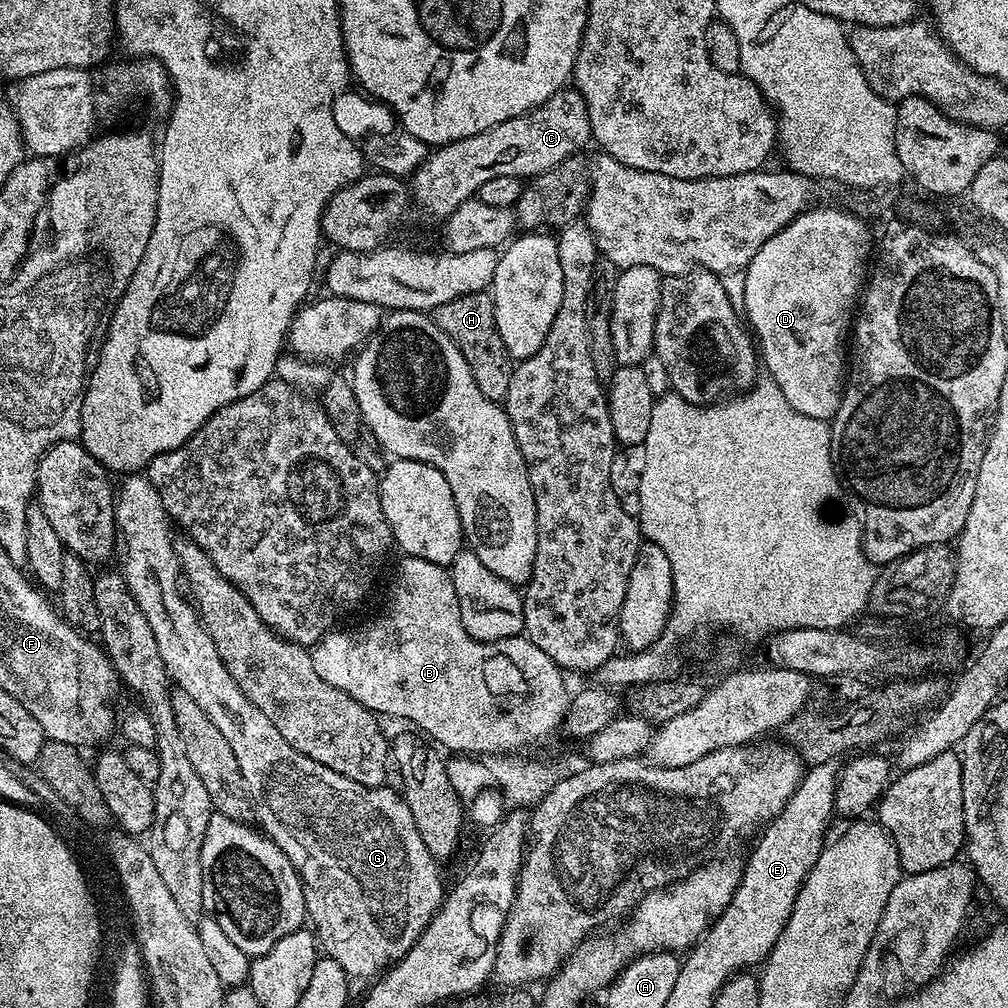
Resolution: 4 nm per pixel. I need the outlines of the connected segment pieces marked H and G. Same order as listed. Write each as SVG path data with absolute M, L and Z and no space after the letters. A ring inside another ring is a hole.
M487 291L462 294L462 298L442 302L442 306L433 308L430 315L432 321L451 338L454 346L458 346L462 358L466 358L470 374L474 374L474 382L478 382L478 390L482 390L486 398L504 401L506 390L510 390L514 359L495 324L495 304L491 295Z
M128 474L121 480L124 481L118 484L118 491L114 496L116 530L122 541L122 548L124 544L124 557L120 560L118 571L124 577L124 585L128 587L128 593L136 599L136 605L140 607L150 630L154 632L154 642L158 642L158 654L162 654L162 666L166 666L169 681L174 682L179 691L190 694L190 698L194 698L194 702L198 702L198 706L202 706L202 710L206 710L210 722L214 722L214 726L218 726L222 738L226 738L226 742L230 744L230 750L234 752L234 758L238 760L238 770L244 779L248 797L252 799L255 819L257 821L260 819L259 827L269 840L274 841L280 847L282 854L286 854L286 858L290 858L294 870L300 876L300 882L304 886L304 910L310 924L312 920L311 927L314 929L314 935L323 955L327 959L338 962L338 966L342 966L342 970L349 978L372 975L375 977L377 974L383 973L397 964L412 949L414 942L418 942L418 938L434 918L434 914L443 904L446 895L446 884L444 888L443 882L440 881L441 865L430 854L430 850L426 850L426 842L422 842L422 834L418 834L418 826L414 826L414 814L410 814L410 806L406 806L403 795L397 789L395 792L394 789L388 788L389 786L367 788L358 782L350 782L350 778L338 774L330 766L322 766L322 762L314 762L314 758L306 758L306 754L298 754L298 750L294 750L294 746L290 746L290 742L286 742L286 738L282 738L282 734L278 734L278 730L274 730L274 722L270 722L270 718L266 718L266 714L262 714L262 710L258 710L258 706L254 706L250 702L250 698L246 698L246 694L242 694L242 690L226 670L226 666L218 654L218 646L214 646L214 638L210 638L210 634L204 629L204 624L200 621L200 613L196 611L193 601L183 591L180 593L176 589L176 583L178 585L181 583L182 573L176 557L174 535L172 536L171 530L168 529L170 527L168 512L162 506L162 498L158 498L158 490L154 490L154 486L144 474Z

